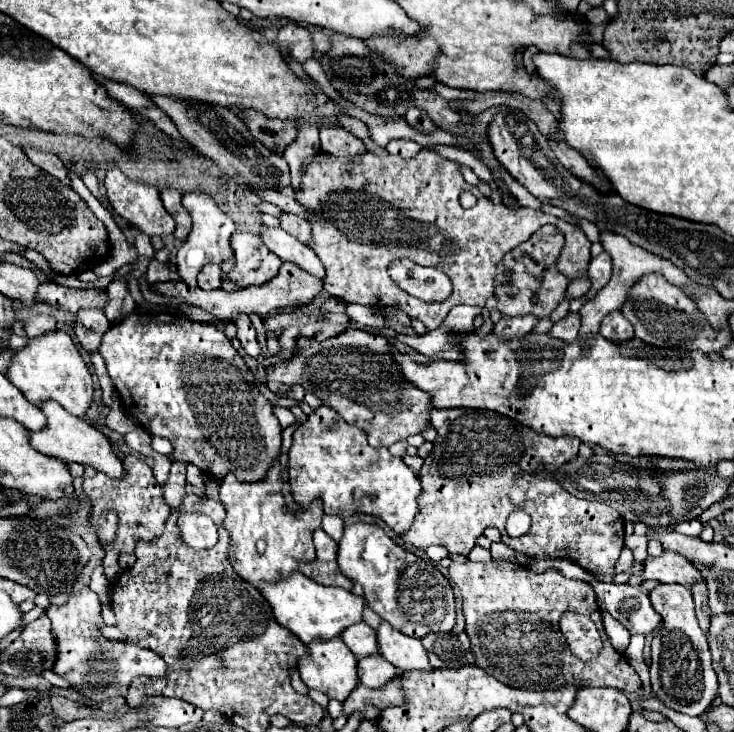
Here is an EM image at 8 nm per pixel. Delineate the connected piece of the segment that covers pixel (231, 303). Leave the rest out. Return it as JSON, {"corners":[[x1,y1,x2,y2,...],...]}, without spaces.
{"corners":[[284,262,278,276,274,280,270,280,268,284,264,286,252,286,252,288,244,288,244,290,236,290,236,292,226,292,222,288,218,290,202,290,202,288,188,288,182,280,178,282,164,282,158,286,158,290,166,296,176,296,176,298,182,298,186,300,188,304,192,306,200,306,202,310,210,312,212,316,220,318,220,320,232,320,240,314,258,314,260,318,266,318,266,316,272,316,284,308,302,308,302,306,308,306,320,292,322,292,322,280,316,280,314,274,290,264,290,262]]}

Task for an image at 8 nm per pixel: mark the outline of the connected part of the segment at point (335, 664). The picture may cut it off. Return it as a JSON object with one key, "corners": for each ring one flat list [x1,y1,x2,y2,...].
{"corners":[[340,636,330,638,330,640,314,640,306,648,308,648,308,654,298,660,298,672,302,676,302,682,308,688,322,690,324,694,328,694,328,698,336,698,336,700,344,702,358,684,356,656,348,650,348,646,342,642]]}

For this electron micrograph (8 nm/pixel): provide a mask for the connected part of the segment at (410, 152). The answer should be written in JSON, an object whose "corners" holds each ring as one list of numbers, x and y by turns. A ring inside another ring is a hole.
{"corners":[[392,140,392,142,386,146,386,150,388,150,390,154,398,154,398,156,402,156,402,158,414,158,414,156,422,150,422,146,416,144,416,142,412,142,412,140]]}

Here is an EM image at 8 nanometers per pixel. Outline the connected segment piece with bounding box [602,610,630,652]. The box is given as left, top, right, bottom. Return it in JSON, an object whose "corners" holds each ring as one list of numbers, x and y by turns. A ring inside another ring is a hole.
{"corners":[[606,610,602,612,602,620,604,620,604,630,606,630,606,634,610,636,612,646,614,646,618,652,626,652,626,648,628,648,628,644,630,644,630,632,628,632,618,620,614,620]]}

